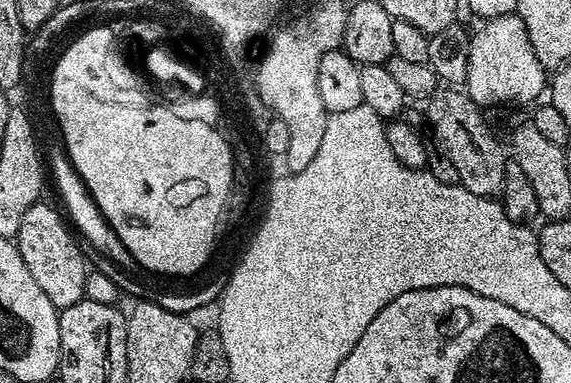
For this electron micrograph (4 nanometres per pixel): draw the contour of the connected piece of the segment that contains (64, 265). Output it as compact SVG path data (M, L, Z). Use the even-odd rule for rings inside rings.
M46 203L34 204L32 210L24 214L16 243L20 250L20 258L24 258L24 266L28 266L28 274L32 274L36 286L44 290L48 302L52 302L54 308L61 310L68 306L76 306L76 302L84 299L88 265L82 257L81 250L78 249L77 242L74 241L75 233L64 219L63 213L58 213L52 205Z

